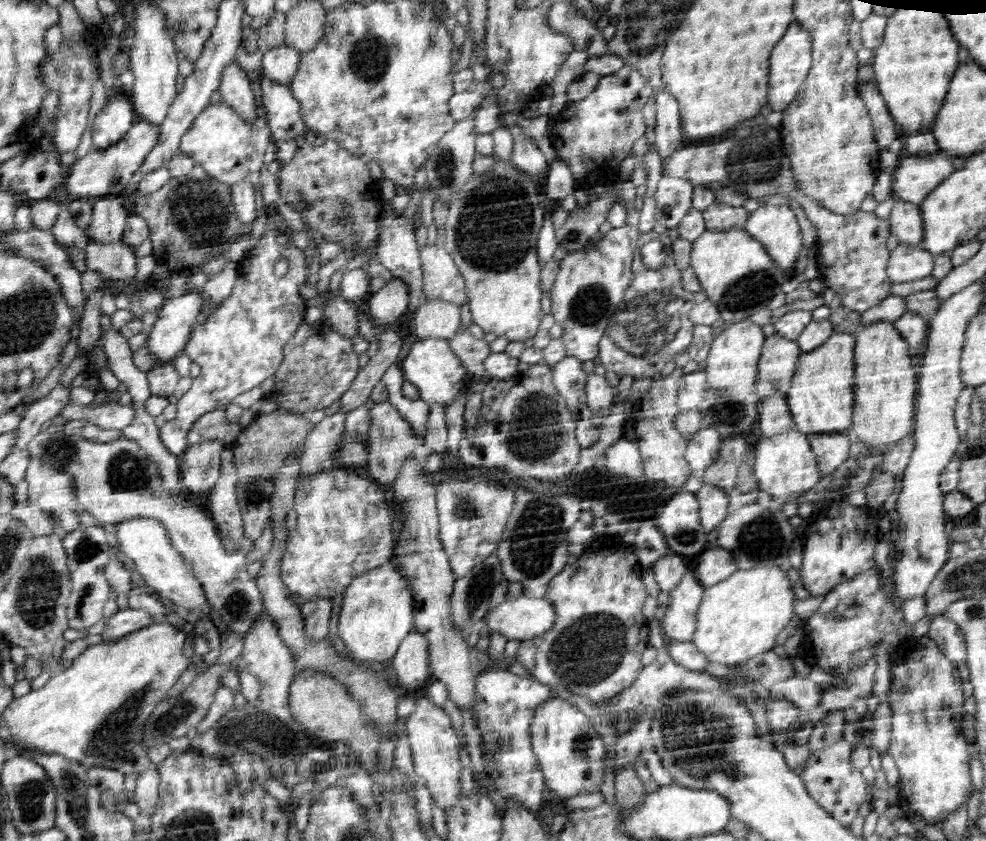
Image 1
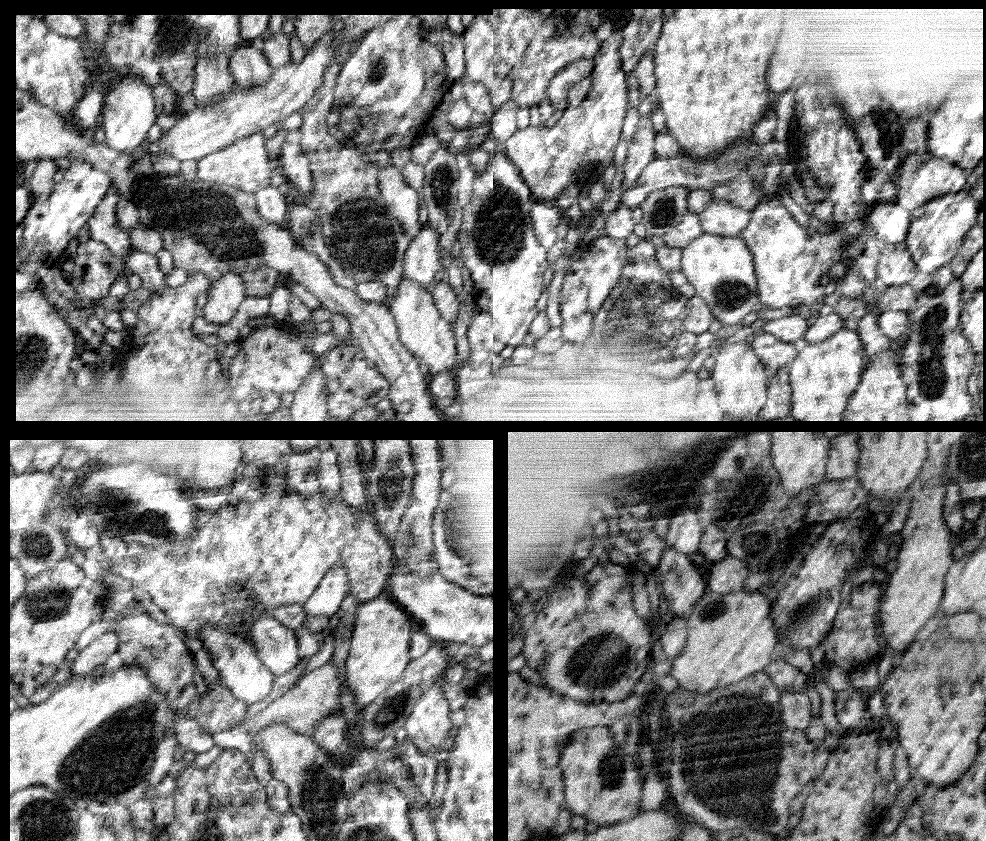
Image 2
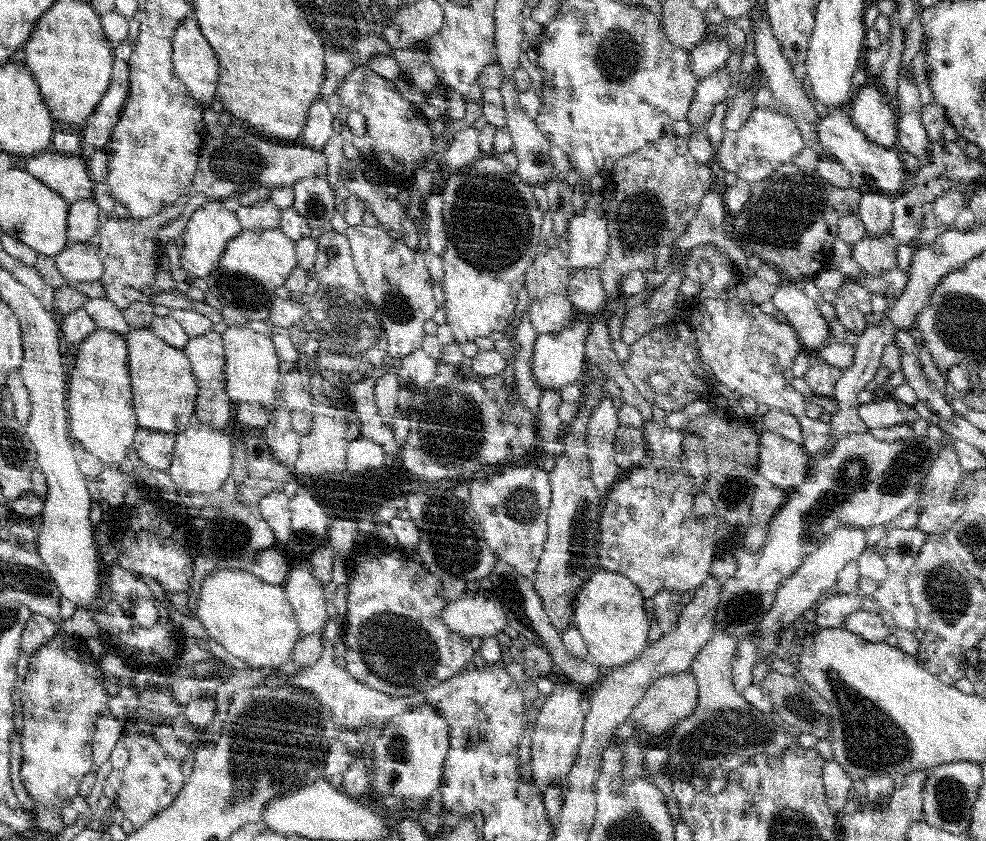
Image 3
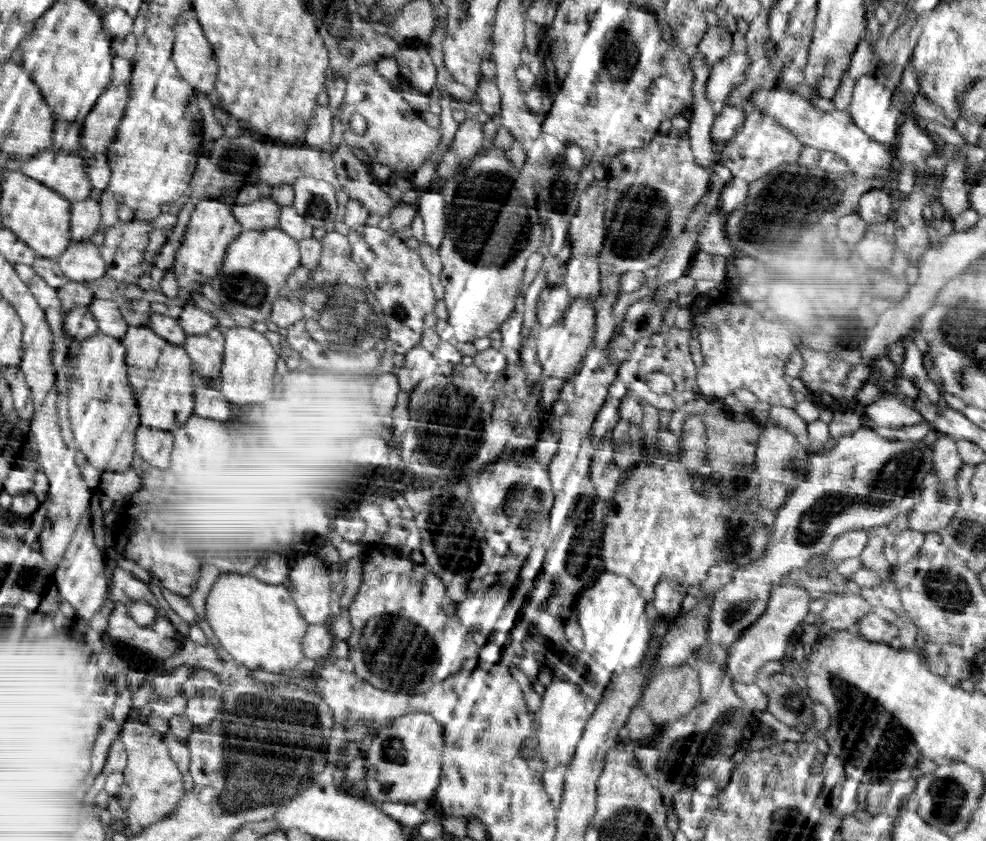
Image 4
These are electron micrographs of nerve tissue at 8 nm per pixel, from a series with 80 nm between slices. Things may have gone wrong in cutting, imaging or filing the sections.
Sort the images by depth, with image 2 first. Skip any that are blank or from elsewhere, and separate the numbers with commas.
2, 4, 3, 1

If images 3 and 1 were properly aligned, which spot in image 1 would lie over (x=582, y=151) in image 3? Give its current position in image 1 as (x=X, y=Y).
(x=403, y=151)

